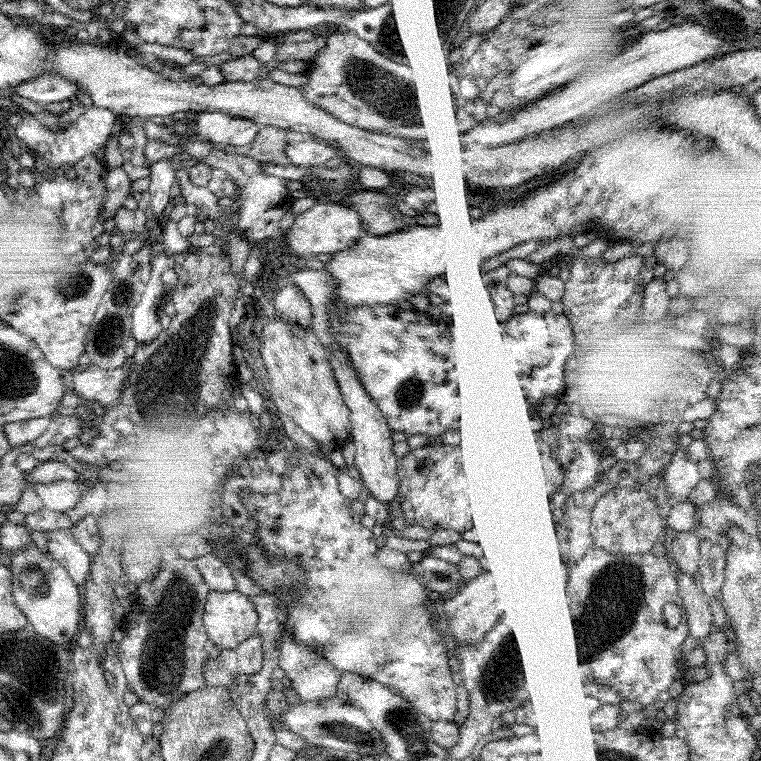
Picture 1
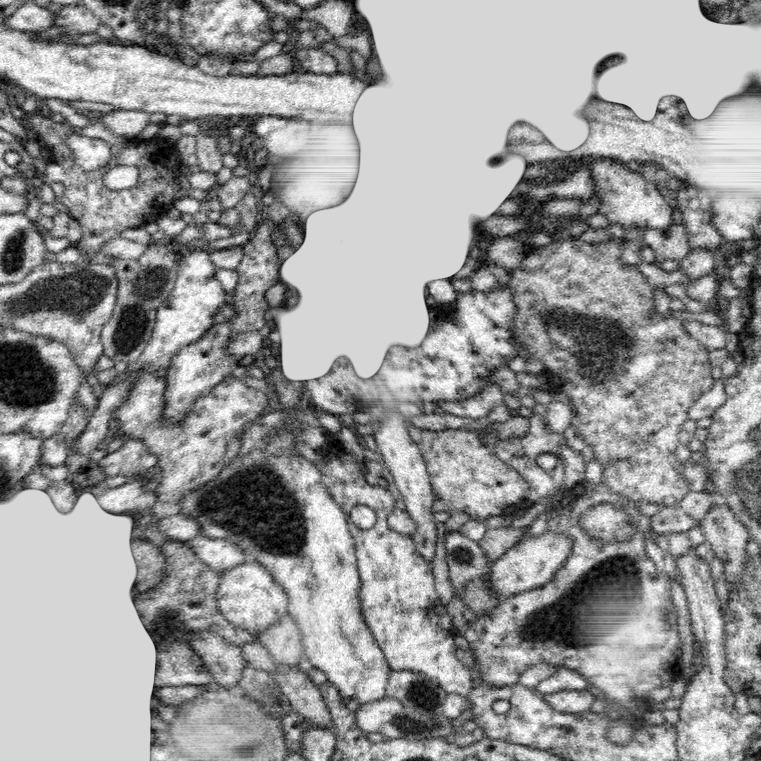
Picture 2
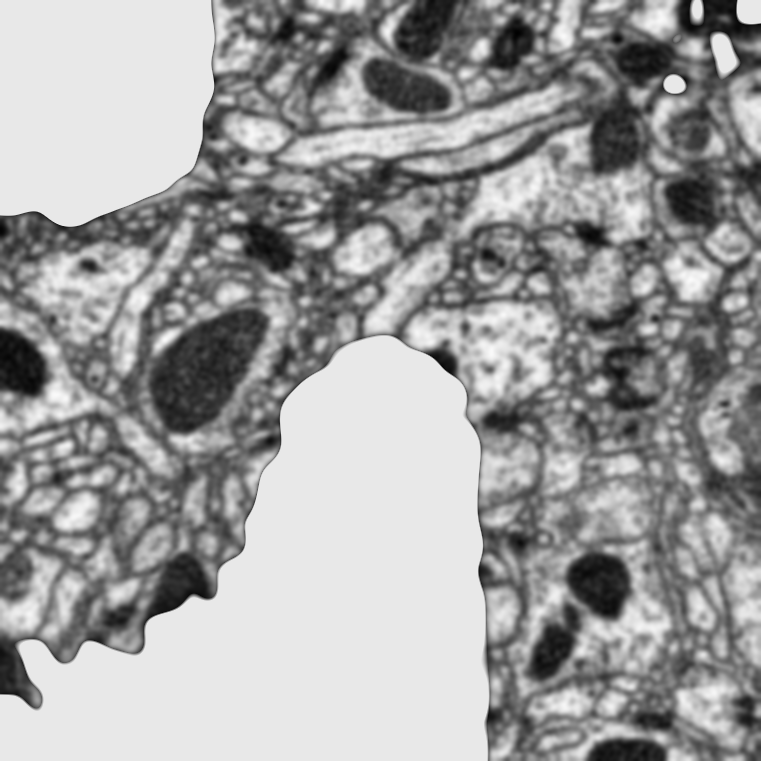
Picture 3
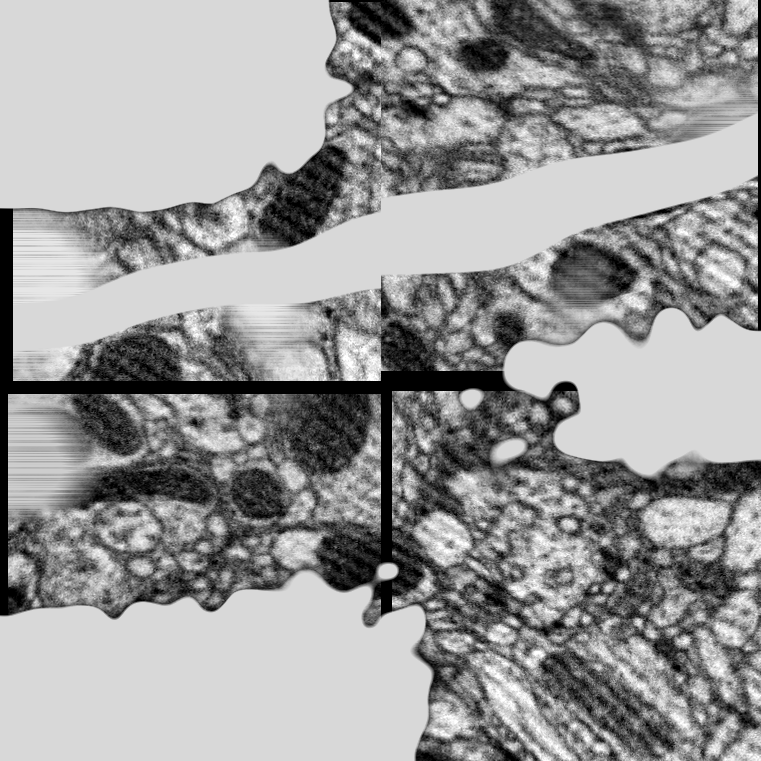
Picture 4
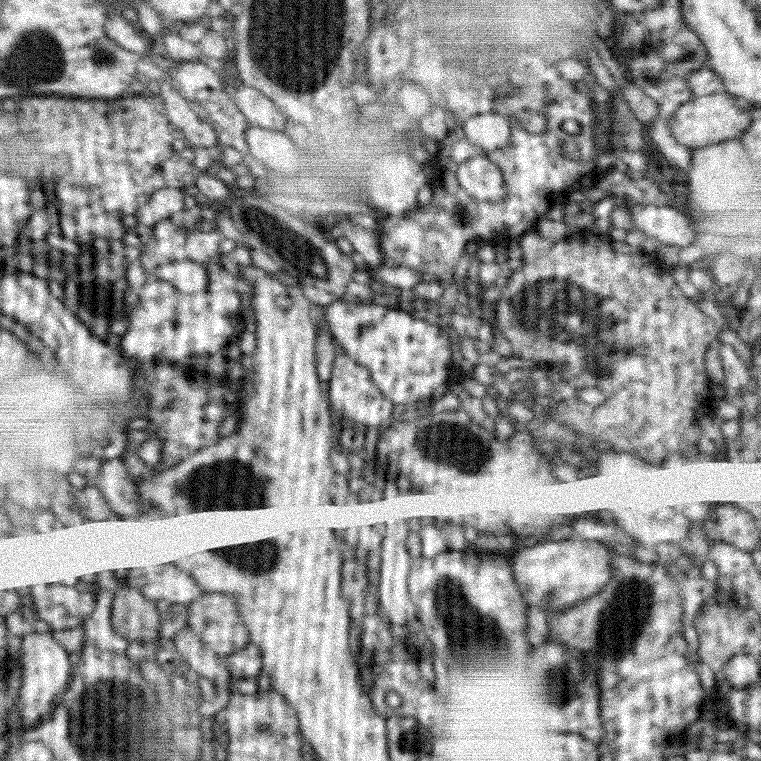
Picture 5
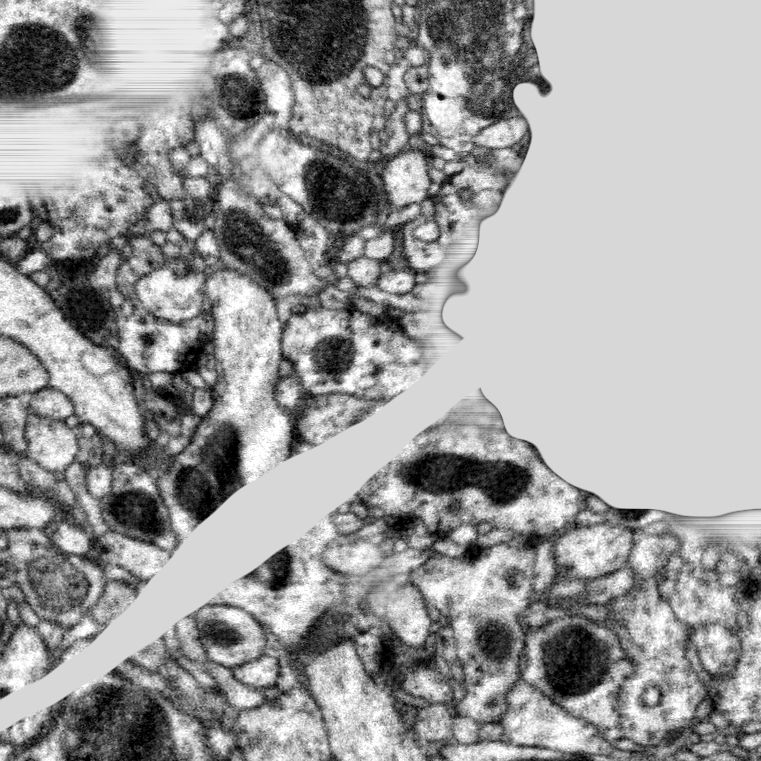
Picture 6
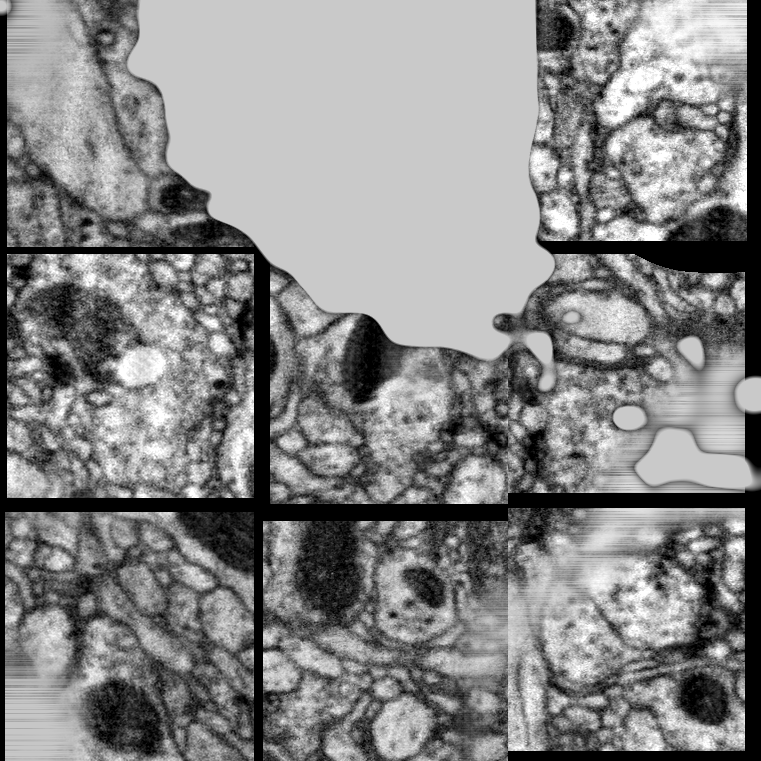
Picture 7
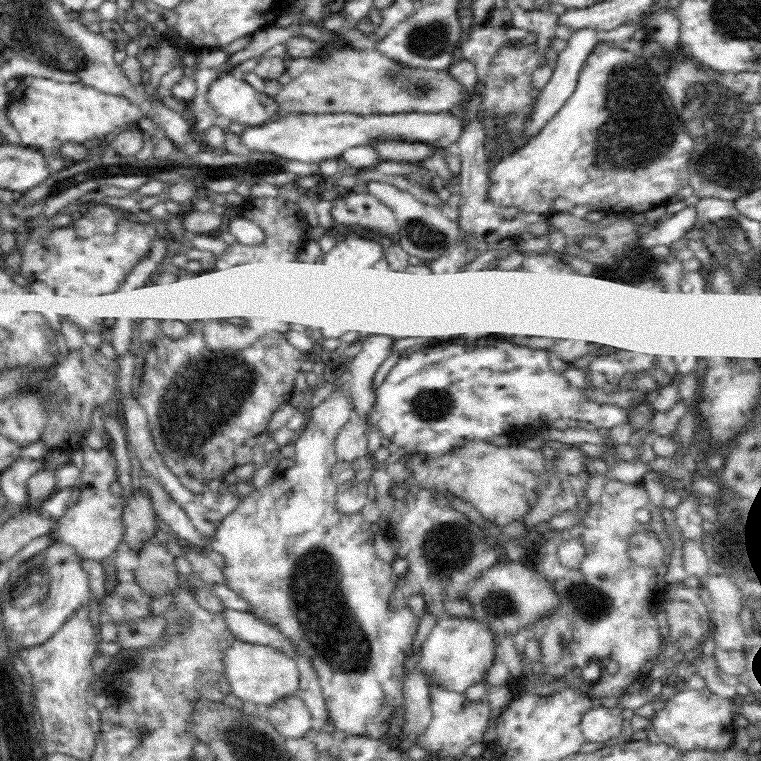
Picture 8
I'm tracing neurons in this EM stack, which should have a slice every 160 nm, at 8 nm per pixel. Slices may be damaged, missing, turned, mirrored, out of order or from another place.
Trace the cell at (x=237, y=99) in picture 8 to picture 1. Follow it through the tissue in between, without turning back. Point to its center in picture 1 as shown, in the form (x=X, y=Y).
(x=217, y=128)

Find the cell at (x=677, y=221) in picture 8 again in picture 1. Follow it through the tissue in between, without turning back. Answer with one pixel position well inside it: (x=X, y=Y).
(x=655, y=302)

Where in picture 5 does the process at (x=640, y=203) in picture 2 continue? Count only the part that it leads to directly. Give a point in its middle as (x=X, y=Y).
(x=672, y=229)

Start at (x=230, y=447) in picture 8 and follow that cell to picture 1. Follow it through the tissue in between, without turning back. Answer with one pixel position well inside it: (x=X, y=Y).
(x=168, y=379)

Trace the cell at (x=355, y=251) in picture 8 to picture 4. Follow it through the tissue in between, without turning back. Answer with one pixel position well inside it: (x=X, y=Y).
(x=442, y=538)

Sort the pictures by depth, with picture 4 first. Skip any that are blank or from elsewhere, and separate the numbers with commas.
4, 6, 5, 7, 2, 1, 3, 8

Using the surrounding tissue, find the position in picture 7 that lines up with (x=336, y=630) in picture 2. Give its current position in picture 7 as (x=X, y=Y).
(x=71, y=130)

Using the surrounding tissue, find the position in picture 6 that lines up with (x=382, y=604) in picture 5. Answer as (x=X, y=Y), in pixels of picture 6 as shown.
(x=401, y=609)

